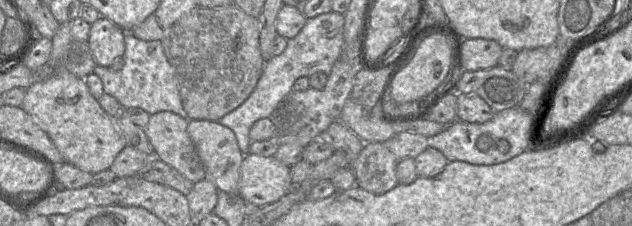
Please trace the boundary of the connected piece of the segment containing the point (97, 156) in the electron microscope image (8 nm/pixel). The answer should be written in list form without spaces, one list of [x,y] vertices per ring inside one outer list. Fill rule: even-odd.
[[[71,22],[61,23],[51,40],[50,62],[55,65],[54,72],[26,89],[21,108],[48,134],[65,162],[91,174],[107,170],[127,141],[90,93],[85,80],[60,65],[72,42]]]

